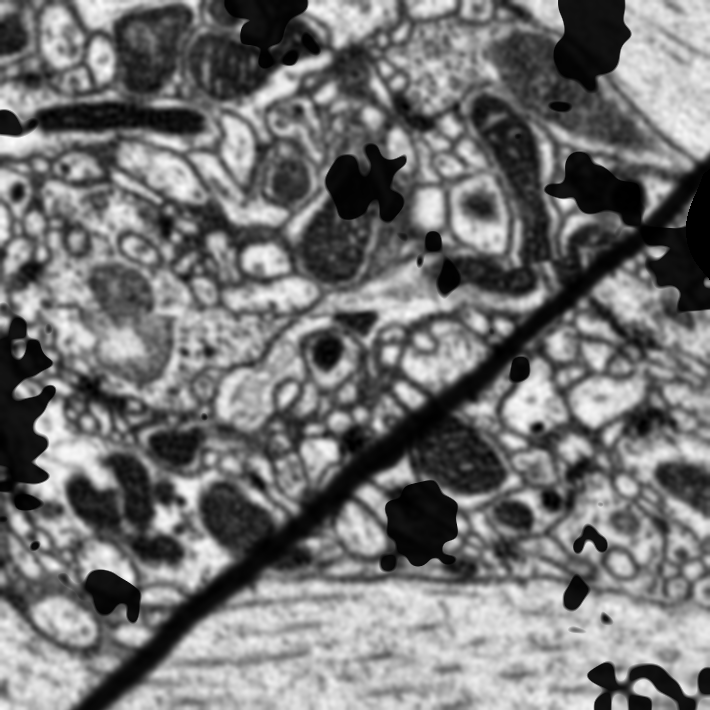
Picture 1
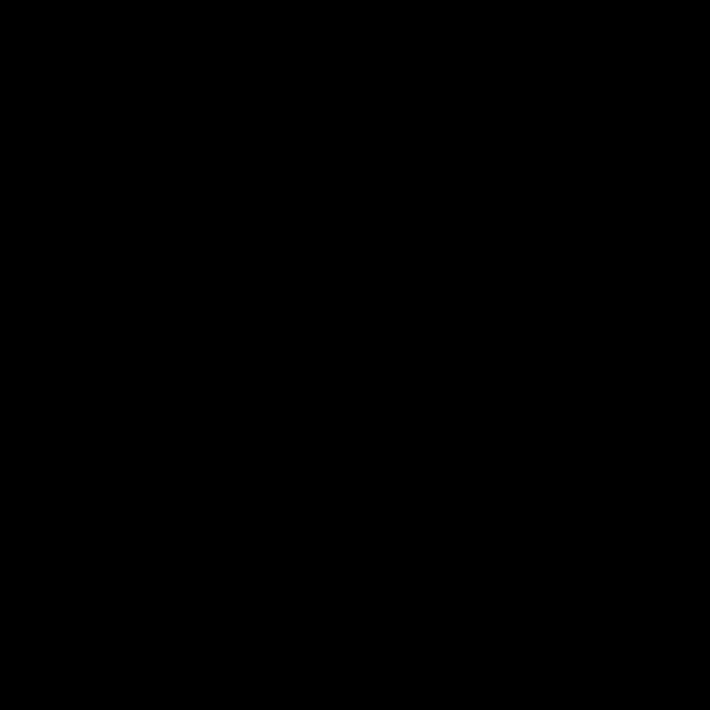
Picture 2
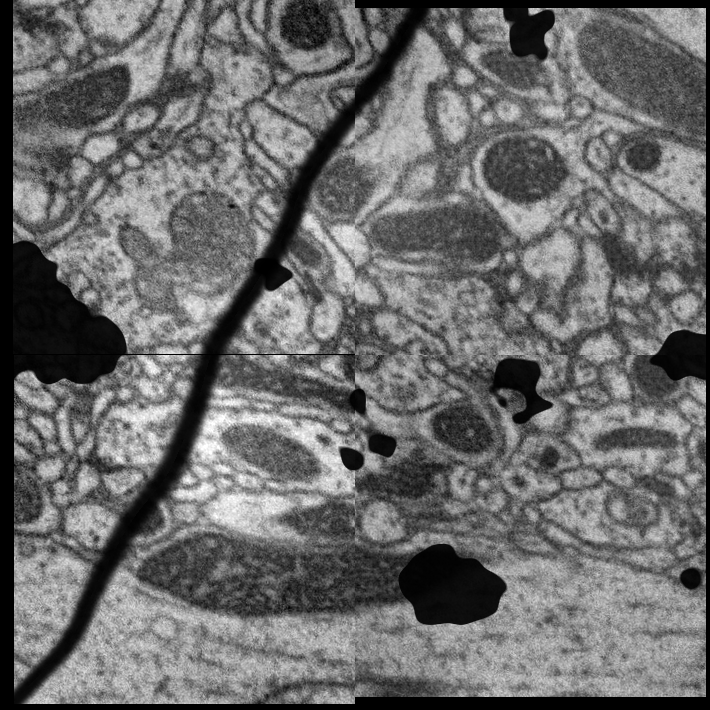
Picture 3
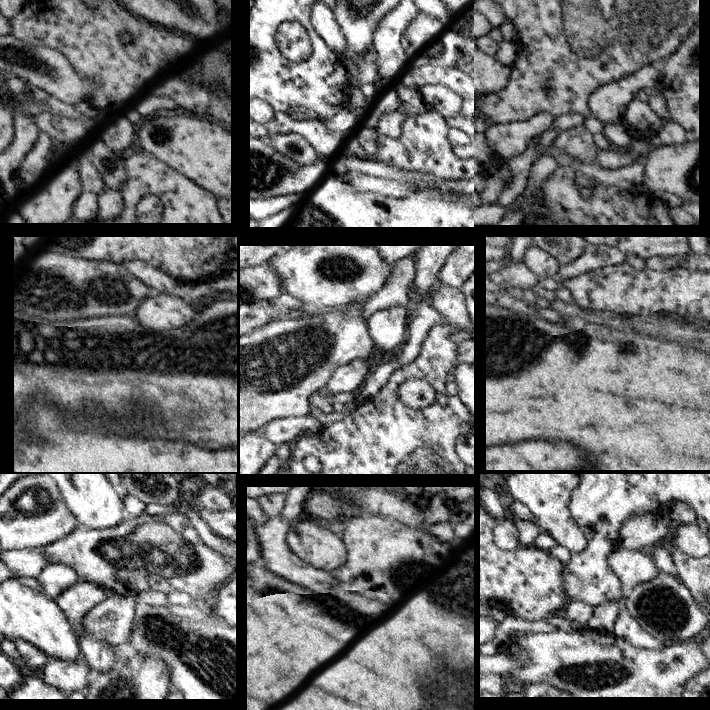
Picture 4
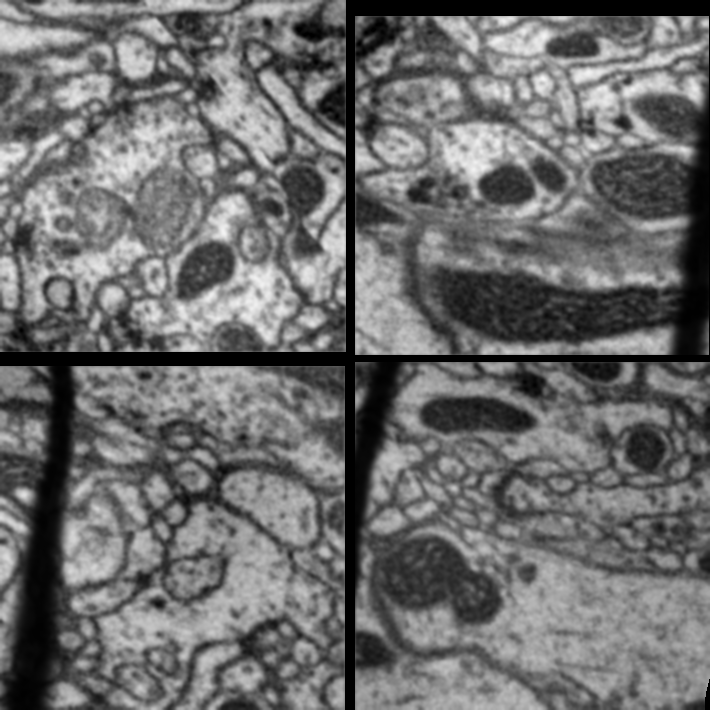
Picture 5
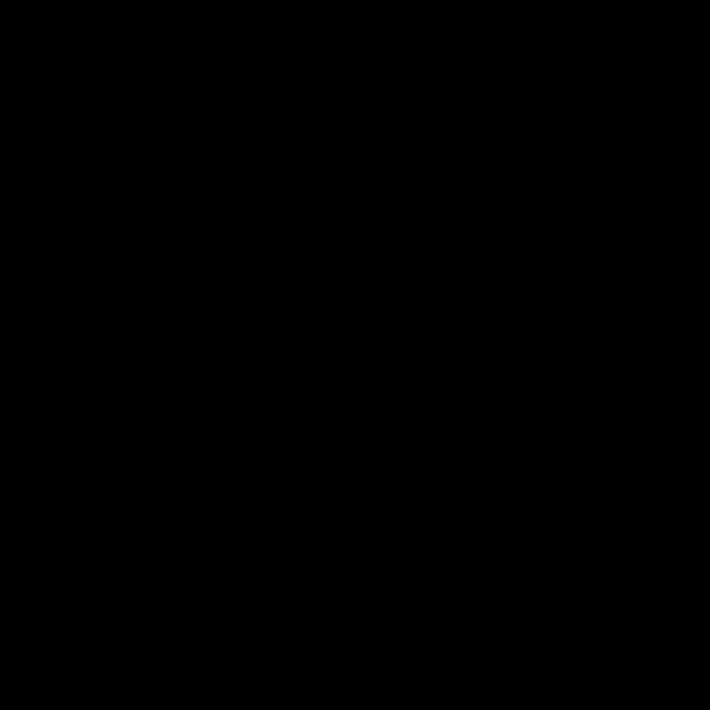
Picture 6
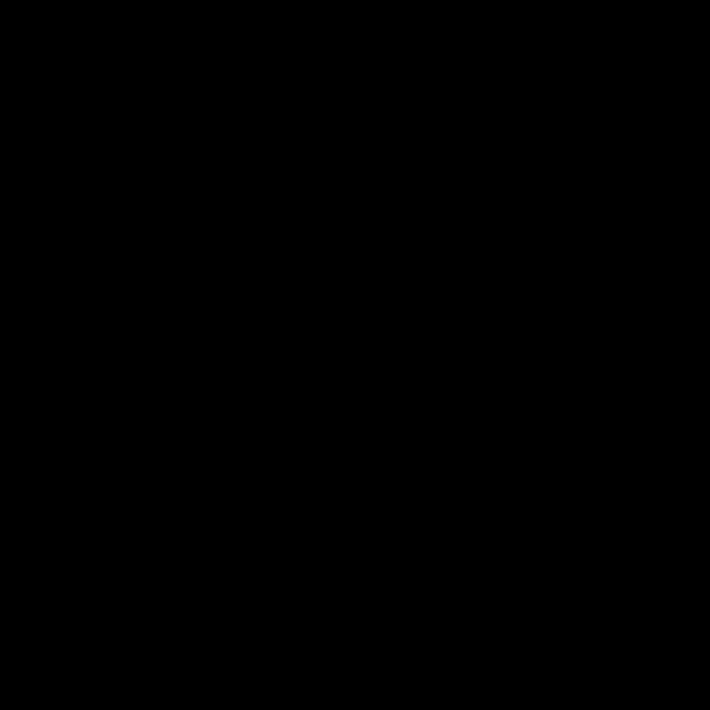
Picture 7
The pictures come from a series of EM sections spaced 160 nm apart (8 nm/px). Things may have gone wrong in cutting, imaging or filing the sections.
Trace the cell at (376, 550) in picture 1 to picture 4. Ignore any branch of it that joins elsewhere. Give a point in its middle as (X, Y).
(158, 313)

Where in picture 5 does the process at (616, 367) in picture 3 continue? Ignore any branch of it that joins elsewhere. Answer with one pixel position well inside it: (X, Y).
(559, 381)

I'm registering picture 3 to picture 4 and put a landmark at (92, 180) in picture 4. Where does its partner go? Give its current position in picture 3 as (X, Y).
(572, 208)

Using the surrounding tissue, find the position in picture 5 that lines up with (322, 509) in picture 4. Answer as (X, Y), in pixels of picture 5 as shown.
(401, 106)

